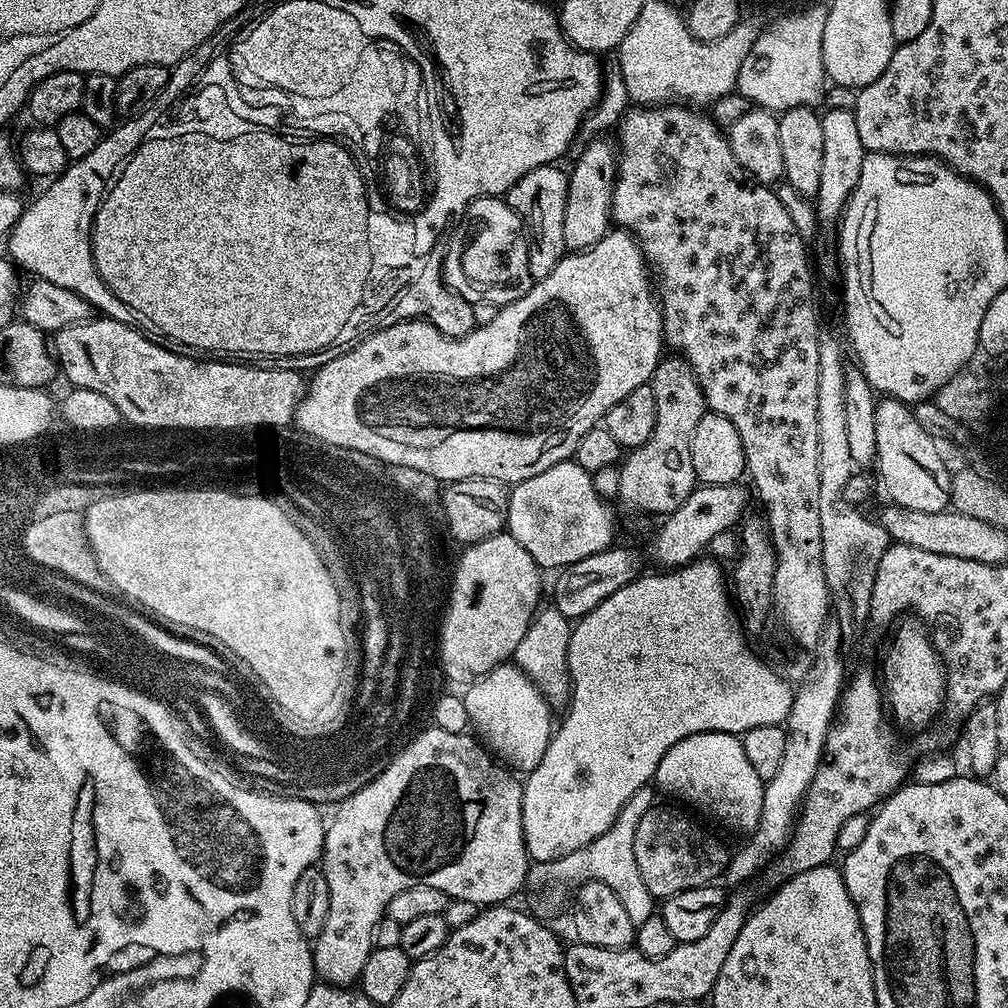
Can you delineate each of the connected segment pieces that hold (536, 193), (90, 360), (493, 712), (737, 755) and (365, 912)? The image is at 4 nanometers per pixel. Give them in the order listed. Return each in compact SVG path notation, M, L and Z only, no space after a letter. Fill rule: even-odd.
M543 164L530 174L522 174L508 193L508 205L515 210L524 224L528 237L528 261L533 281L546 278L554 266L566 255L566 238L562 238L562 222L566 219L566 194L568 193L568 172L560 166Z
M93 318L75 324L69 328L64 328L54 336L54 355L58 361L59 371L62 376L69 380L71 387L85 388L94 390L95 393L102 394L105 398L110 398L114 406L121 412L123 419L130 422L140 430L165 430L165 429L189 429L196 428L264 428L267 424L280 424L279 426L288 426L293 423L296 414L296 405L300 402L300 397L306 387L305 377L300 377L298 373L291 372L288 368L251 368L248 364L223 364L220 358L200 358L204 360L195 360L195 355L184 354L188 356L179 356L176 352L171 352L168 348L163 348L160 344L155 344L152 340L144 337L145 333L141 329L131 325L123 324L117 320L107 318Z
M505 662L467 685L463 698L468 723L473 729L477 728L475 731L479 739L509 769L520 774L535 770L542 762L542 754L546 754L546 746L552 739L554 712L534 681L515 663Z
M699 732L690 738L682 738L658 762L658 770L654 777L654 784L662 793L669 792L704 812L709 812L716 820L721 820L728 828L736 832L751 834L756 831L760 815L762 814L762 802L764 801L765 780L758 778L754 766L746 758L743 739L731 732Z
M428 726L425 732L418 733L412 741L409 739L405 743L404 748L390 762L390 766L386 766L386 770L382 770L382 774L378 774L374 782L370 782L350 798L340 801L335 809L336 817L327 821L324 830L322 871L326 878L326 886L330 886L330 914L326 914L326 926L322 926L322 930L314 937L312 944L312 967L315 975L323 983L351 986L350 984L355 985L359 981L362 966L366 966L366 958L370 958L376 942L376 928L384 919L390 906L390 898L394 898L394 894L402 894L402 890L410 890L410 886L434 886L446 893L452 900L465 900L477 906L503 905L511 901L508 899L520 887L525 887L529 879L530 857L526 850L522 826L524 786L519 779L516 781L515 778L517 779L503 763L493 759L489 749L475 735L462 732L450 734L450 730Z

